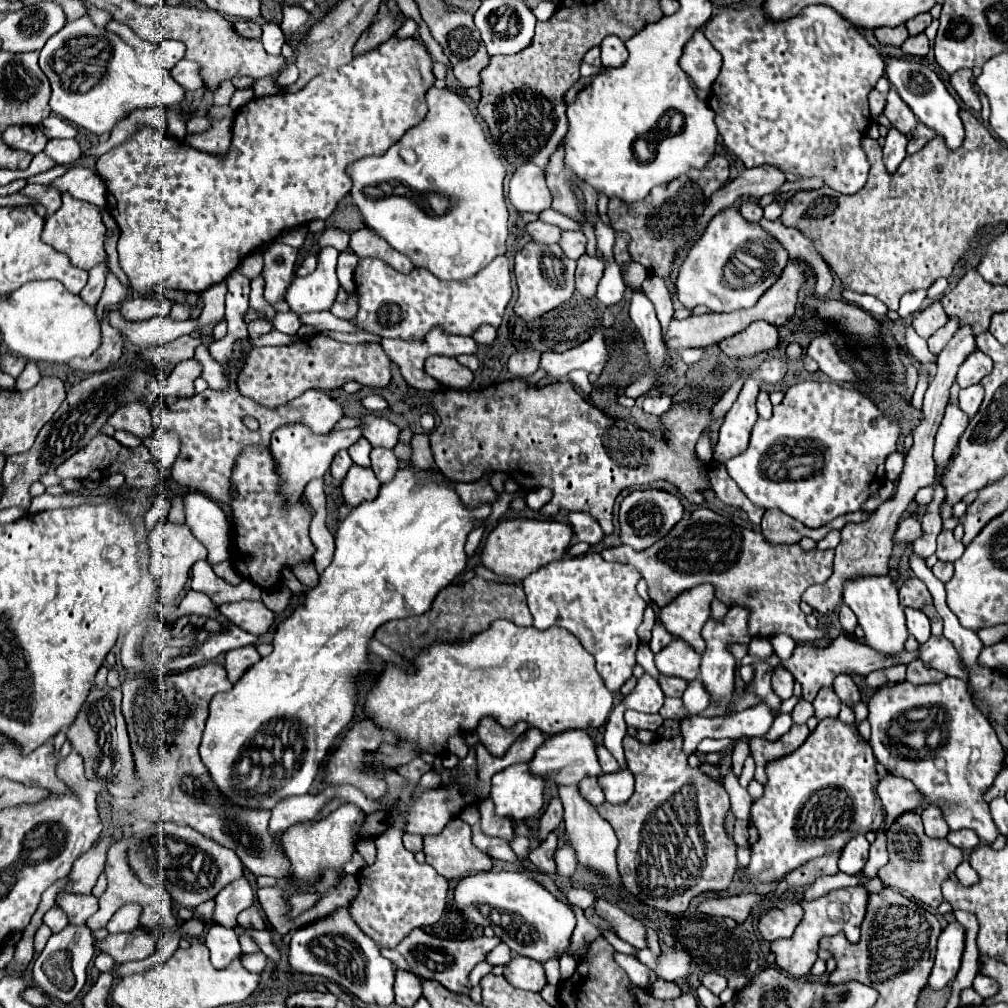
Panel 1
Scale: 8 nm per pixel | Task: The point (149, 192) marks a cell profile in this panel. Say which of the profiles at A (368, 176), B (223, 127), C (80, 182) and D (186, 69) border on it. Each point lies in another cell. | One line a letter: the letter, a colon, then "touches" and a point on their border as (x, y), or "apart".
A: touches (391, 145)
B: touches (212, 152)
C: touches (105, 187)
D: apart

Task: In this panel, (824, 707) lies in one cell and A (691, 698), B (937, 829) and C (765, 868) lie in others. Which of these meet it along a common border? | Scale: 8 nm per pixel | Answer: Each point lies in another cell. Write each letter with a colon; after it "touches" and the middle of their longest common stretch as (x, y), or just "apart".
A: apart
B: apart
C: touches (829, 716)

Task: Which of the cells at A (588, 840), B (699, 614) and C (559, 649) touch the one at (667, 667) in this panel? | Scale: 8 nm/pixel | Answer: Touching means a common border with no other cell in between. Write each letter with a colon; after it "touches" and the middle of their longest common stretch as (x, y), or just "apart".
A: apart
B: touches (689, 644)
C: apart

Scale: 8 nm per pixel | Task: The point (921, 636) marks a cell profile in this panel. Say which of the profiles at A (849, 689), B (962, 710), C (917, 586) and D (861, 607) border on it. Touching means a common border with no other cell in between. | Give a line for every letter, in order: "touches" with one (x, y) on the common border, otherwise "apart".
A: apart
B: apart
C: touches (919, 610)
D: touches (905, 622)

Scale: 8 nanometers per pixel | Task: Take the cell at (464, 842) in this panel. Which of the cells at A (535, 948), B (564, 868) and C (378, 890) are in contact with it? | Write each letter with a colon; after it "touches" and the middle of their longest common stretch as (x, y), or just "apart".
A: touches (474, 873)
B: apart
C: touches (437, 871)

